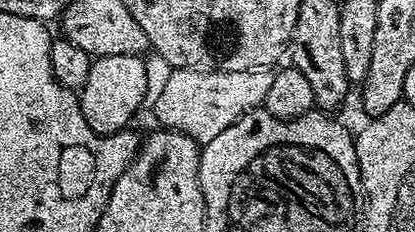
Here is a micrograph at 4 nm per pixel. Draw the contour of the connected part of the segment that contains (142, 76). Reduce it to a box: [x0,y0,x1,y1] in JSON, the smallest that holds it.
[79,54,148,135]

